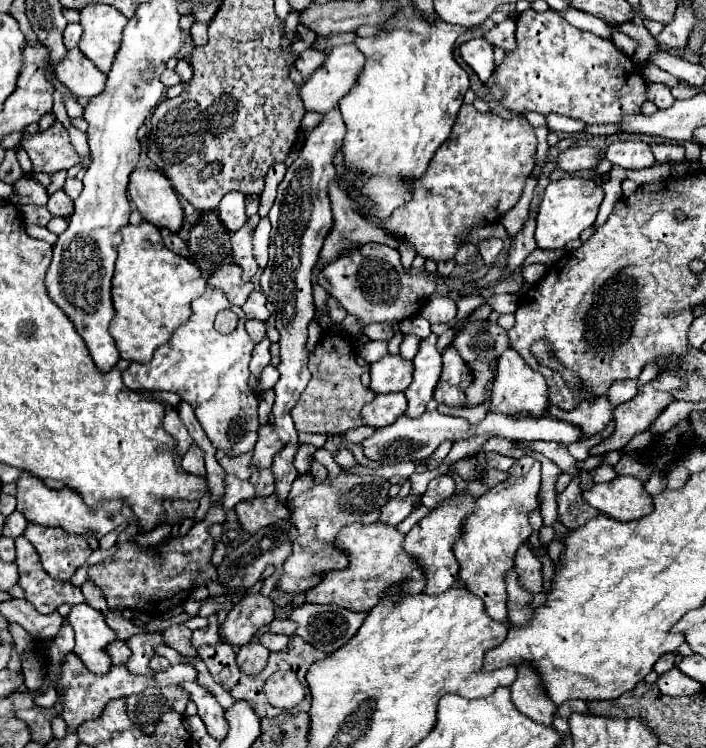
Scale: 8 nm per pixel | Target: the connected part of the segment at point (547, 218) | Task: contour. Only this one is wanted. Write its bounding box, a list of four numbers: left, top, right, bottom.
[536,178,604,250]

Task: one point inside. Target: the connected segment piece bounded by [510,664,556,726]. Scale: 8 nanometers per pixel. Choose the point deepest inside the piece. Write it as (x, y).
(527, 693)

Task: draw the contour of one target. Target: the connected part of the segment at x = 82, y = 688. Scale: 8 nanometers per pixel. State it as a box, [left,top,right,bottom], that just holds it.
[54,652,196,732]

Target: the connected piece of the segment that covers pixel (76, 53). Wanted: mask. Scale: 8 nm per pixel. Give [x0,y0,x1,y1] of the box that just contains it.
[54,48,106,96]

